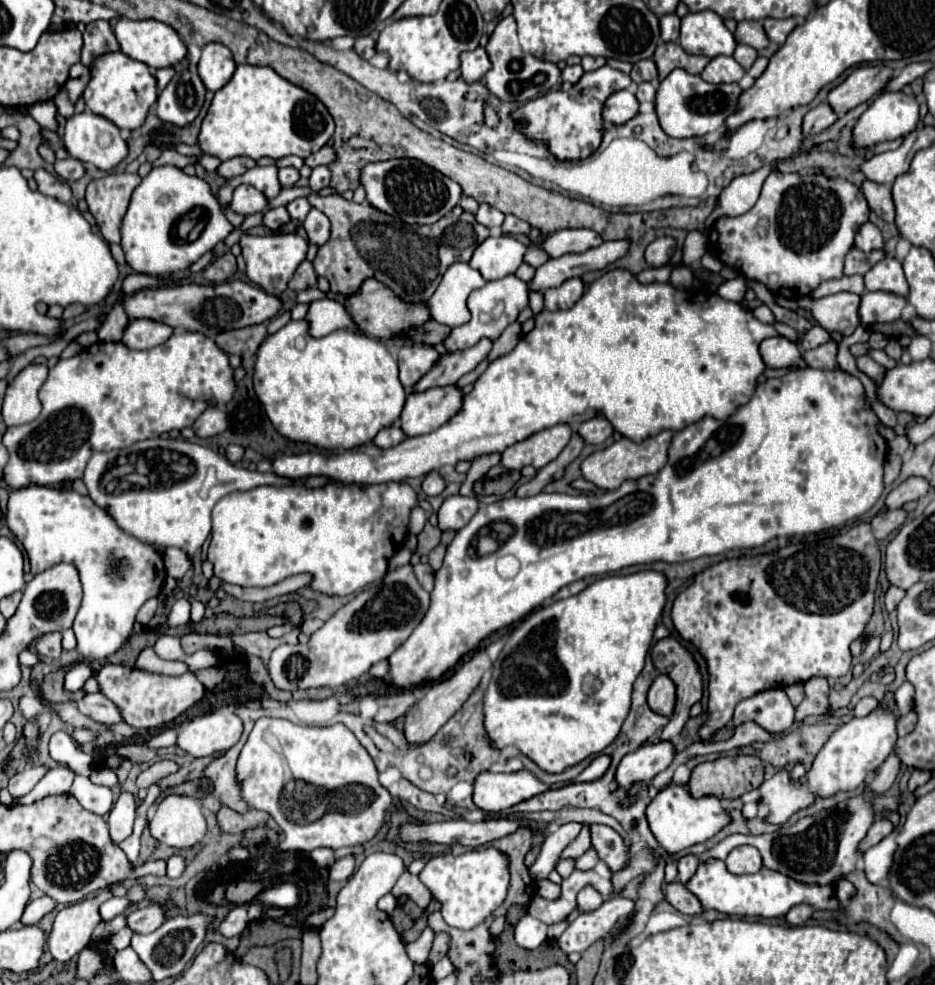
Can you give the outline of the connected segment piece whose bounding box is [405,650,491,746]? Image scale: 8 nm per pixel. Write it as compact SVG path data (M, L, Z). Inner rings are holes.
M479 650L479 652L475 652L475 656L471 660L463 662L451 678L429 686L427 692L423 694L423 698L415 706L411 706L409 714L405 716L405 740L409 744L419 744L419 746L429 742L437 734L437 730L463 706L463 702L479 686L479 680L485 674L485 670L489 670L489 666L491 666L491 660L487 658L485 650Z

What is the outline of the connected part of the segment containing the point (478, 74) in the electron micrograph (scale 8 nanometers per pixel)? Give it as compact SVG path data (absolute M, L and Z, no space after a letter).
M479 46L473 52L461 54L461 78L465 82L479 82L491 68L491 62L485 54L485 50Z

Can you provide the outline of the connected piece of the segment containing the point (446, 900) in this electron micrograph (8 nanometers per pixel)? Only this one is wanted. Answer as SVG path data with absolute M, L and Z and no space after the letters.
M497 848L471 850L461 856L433 856L419 874L421 882L441 902L443 918L449 926L471 930L483 924L505 900L509 890L509 858Z

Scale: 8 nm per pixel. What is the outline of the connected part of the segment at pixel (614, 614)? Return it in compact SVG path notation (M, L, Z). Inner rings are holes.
M641 570L641 572L627 574L627 576L607 576L607 578L595 580L593 584L589 584L577 596L569 596L565 600L541 606L535 612L531 612L515 628L515 632L509 636L509 642L505 644L503 652L499 654L499 658L497 658L497 662L493 666L493 678L491 678L491 682L487 686L487 692L485 692L485 700L483 700L485 730L489 734L491 744L495 748L499 748L499 750L505 748L505 746L515 746L515 748L519 748L525 756L529 756L533 762L537 762L547 772L563 772L565 768L579 764L581 760L585 760L591 754L601 754L617 738L617 734L621 730L621 724L623 724L625 716L629 714L633 682L643 670L645 656L647 656L647 650L649 650L651 640L653 640L655 626L657 626L657 618L661 618L665 602L667 602L665 588L667 588L667 576L663 572L655 572L655 570Z

